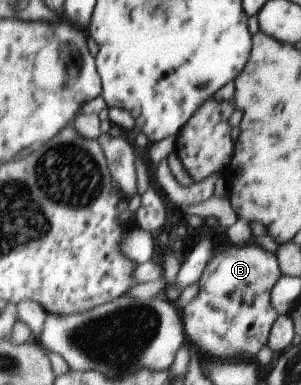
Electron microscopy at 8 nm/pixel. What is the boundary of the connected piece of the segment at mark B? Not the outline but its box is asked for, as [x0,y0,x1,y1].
[179,242,281,360]

